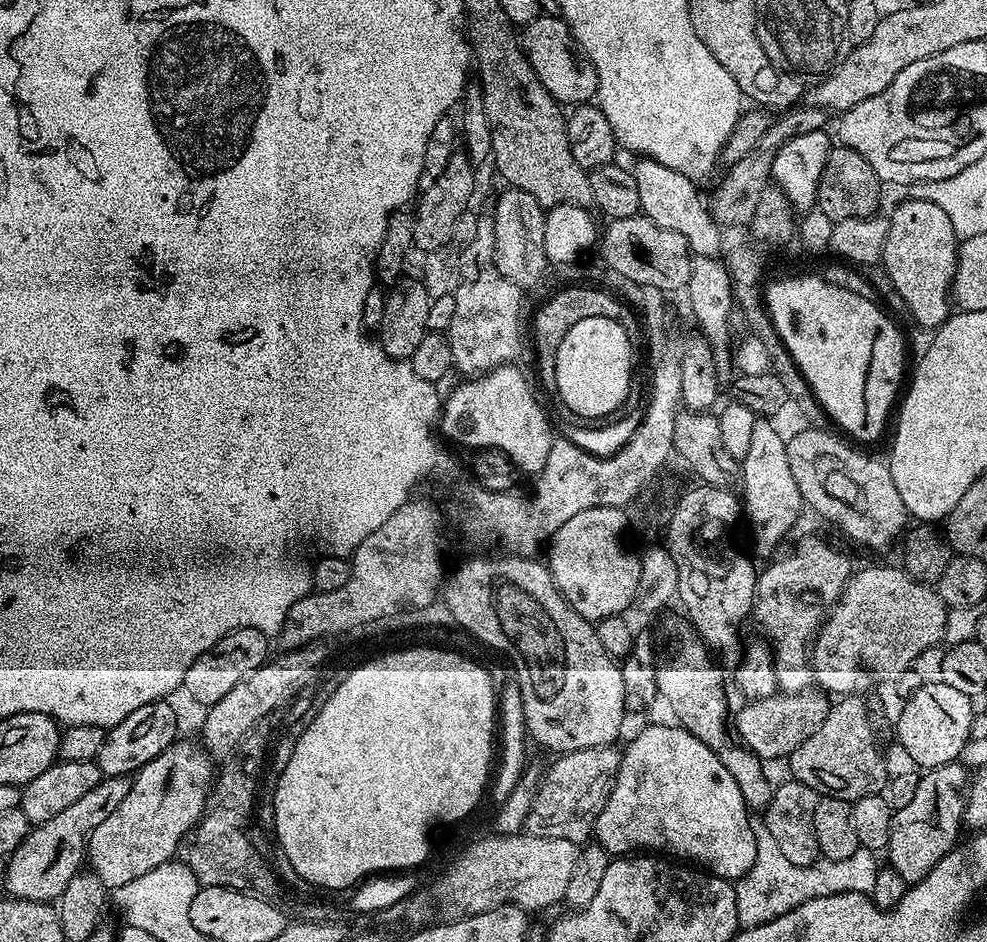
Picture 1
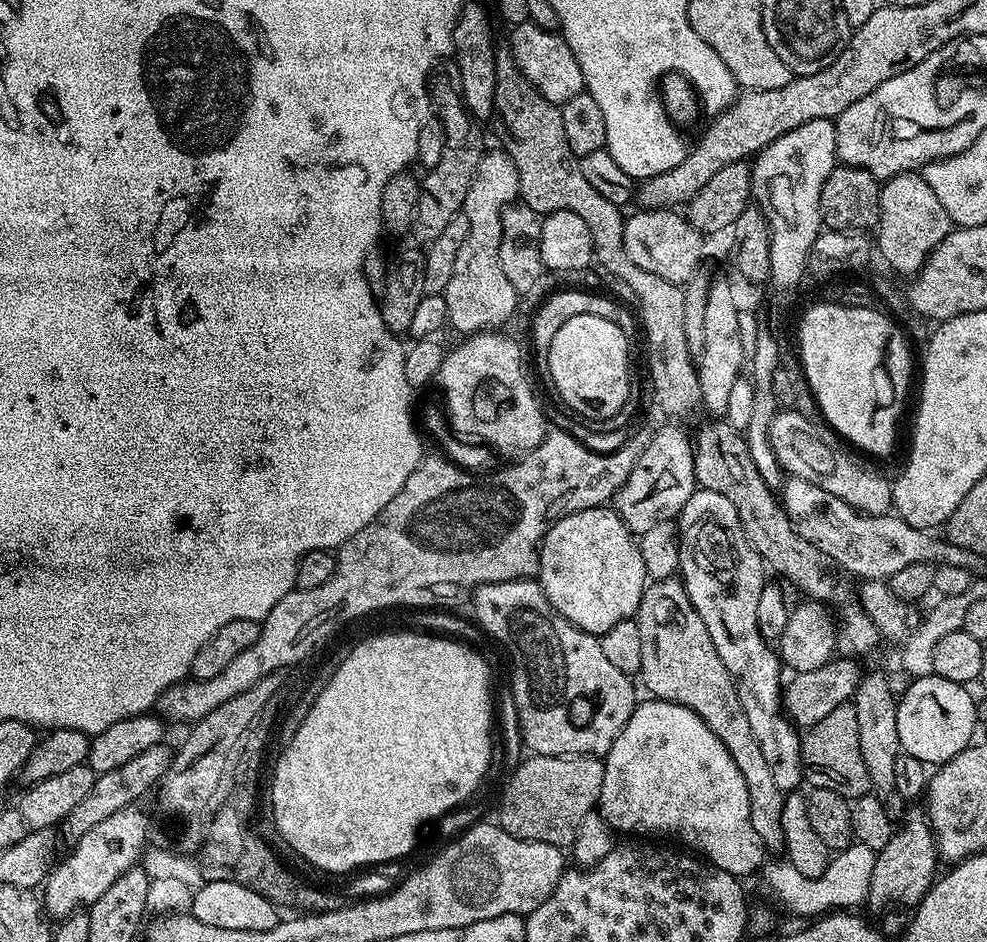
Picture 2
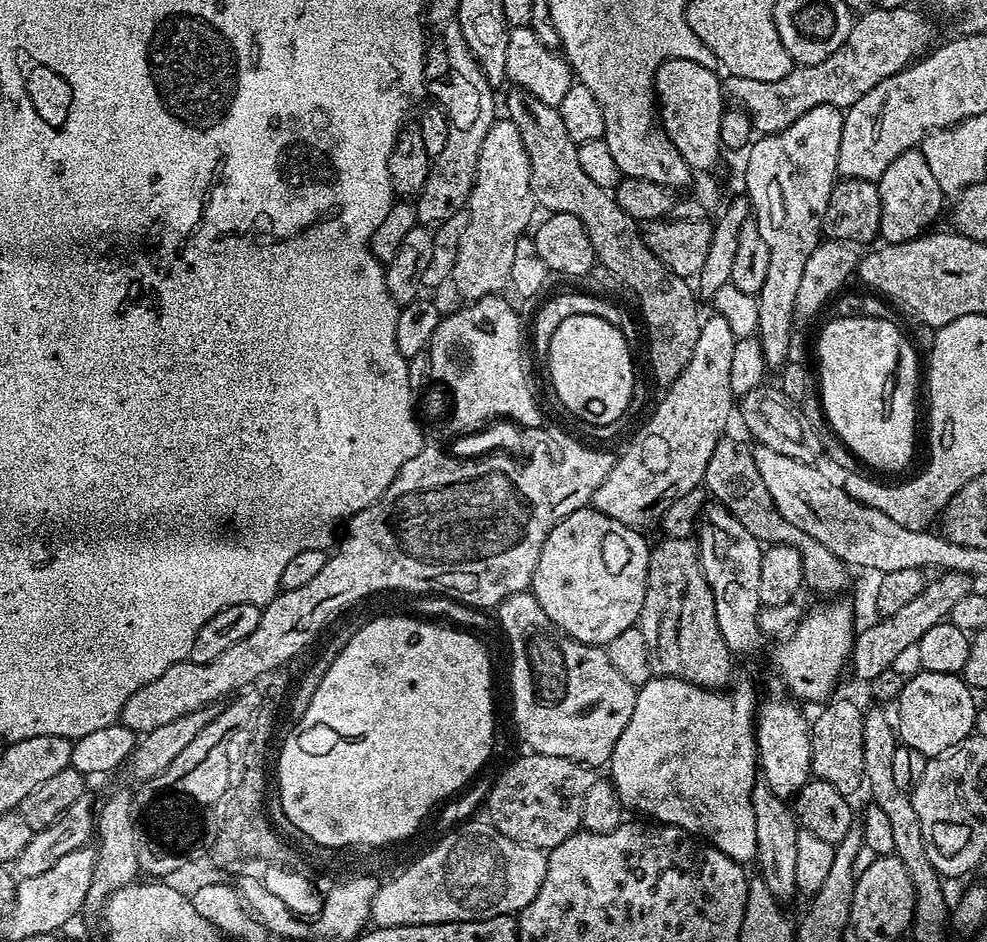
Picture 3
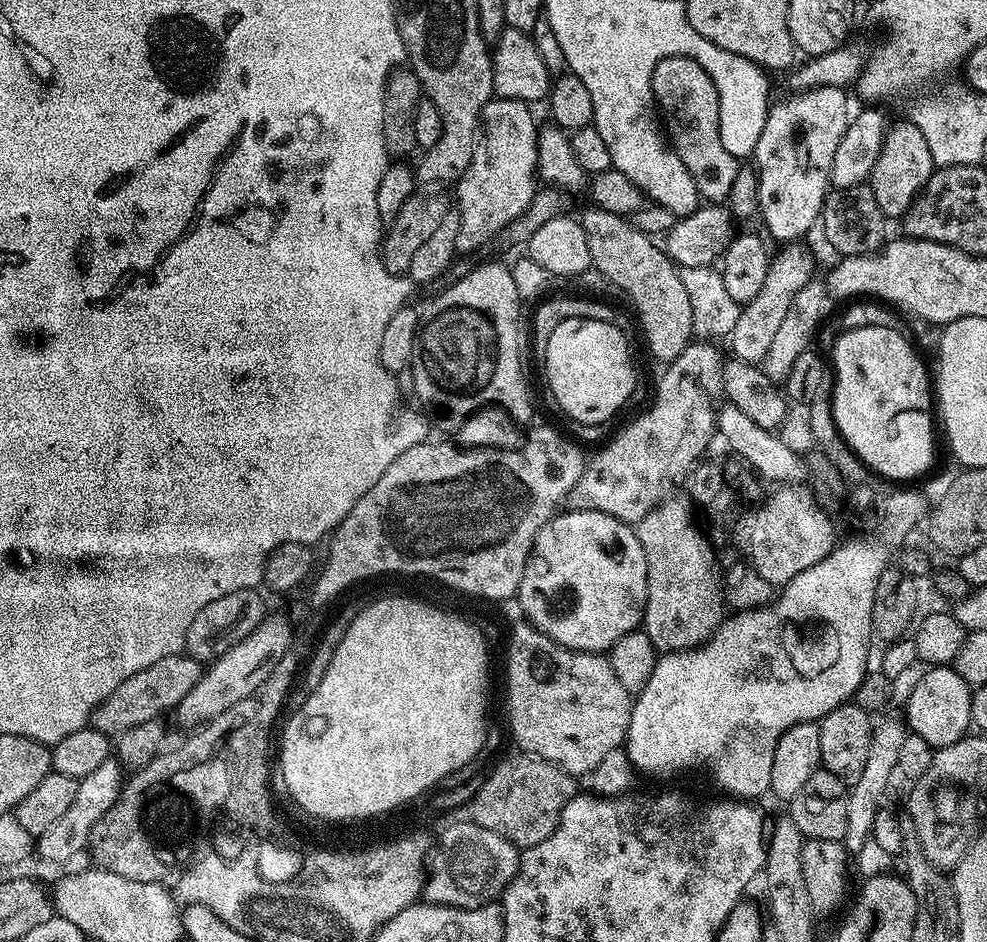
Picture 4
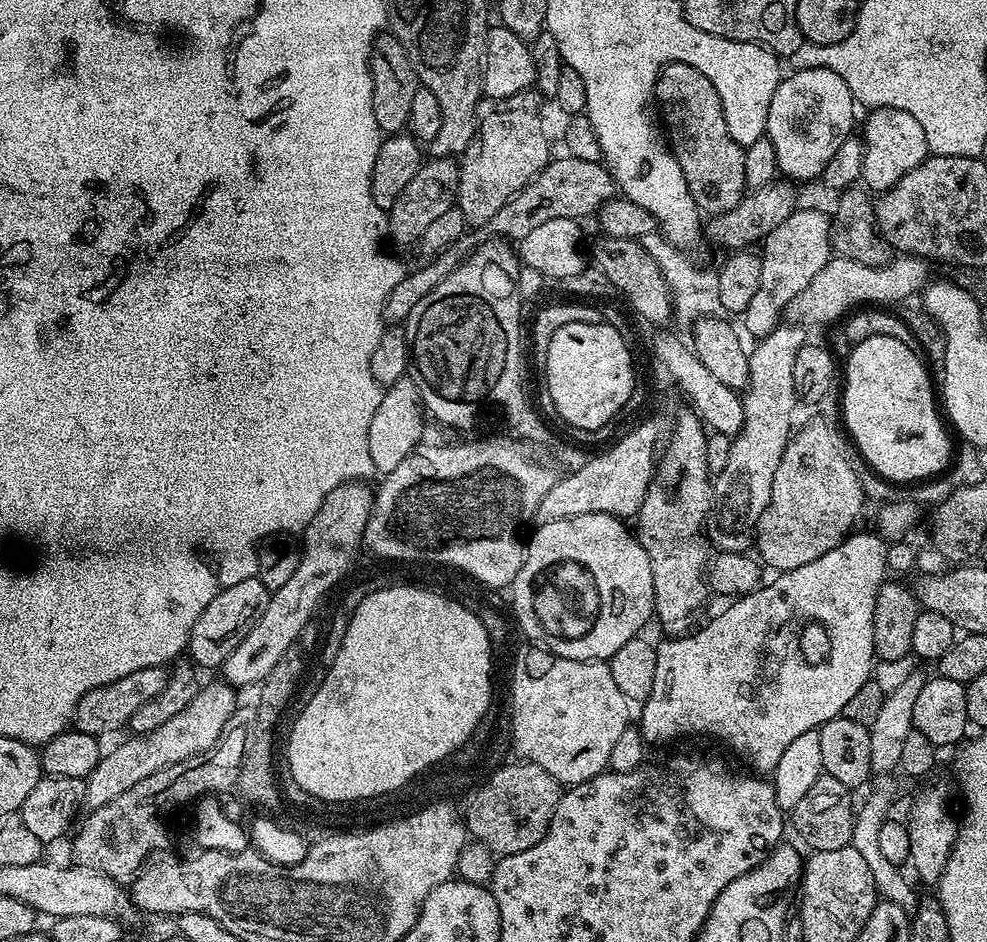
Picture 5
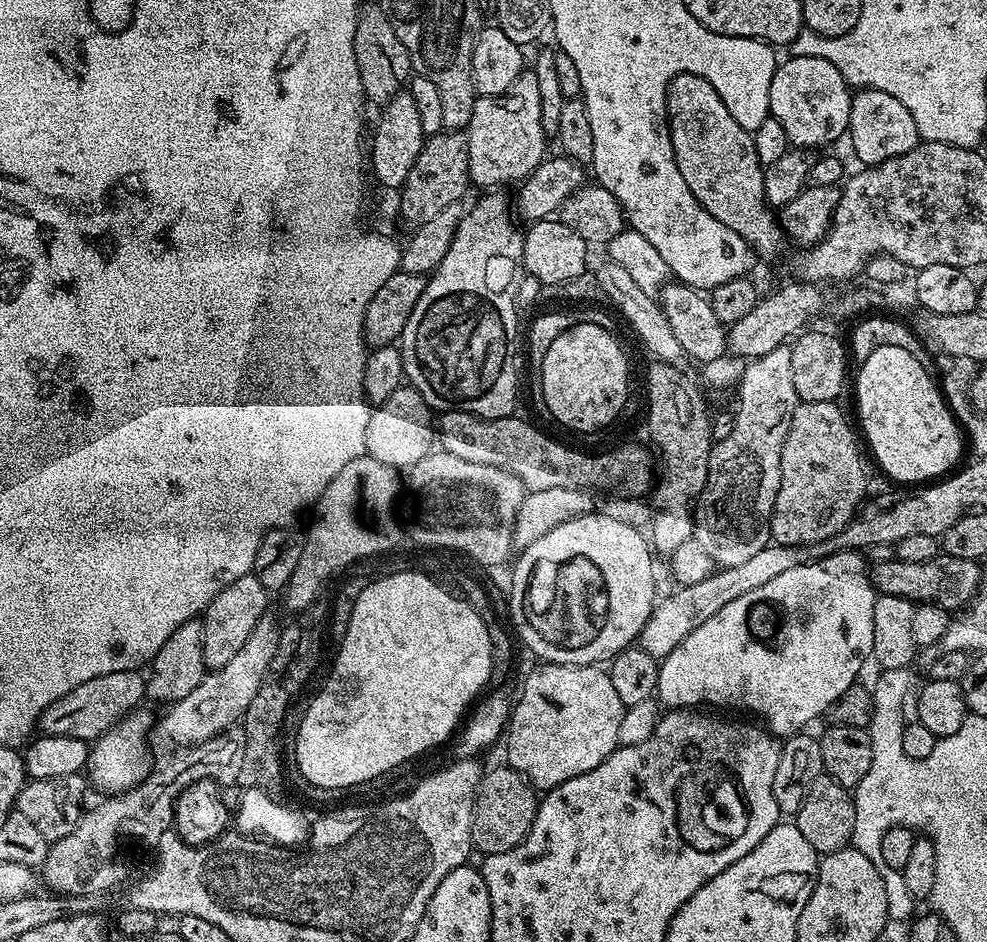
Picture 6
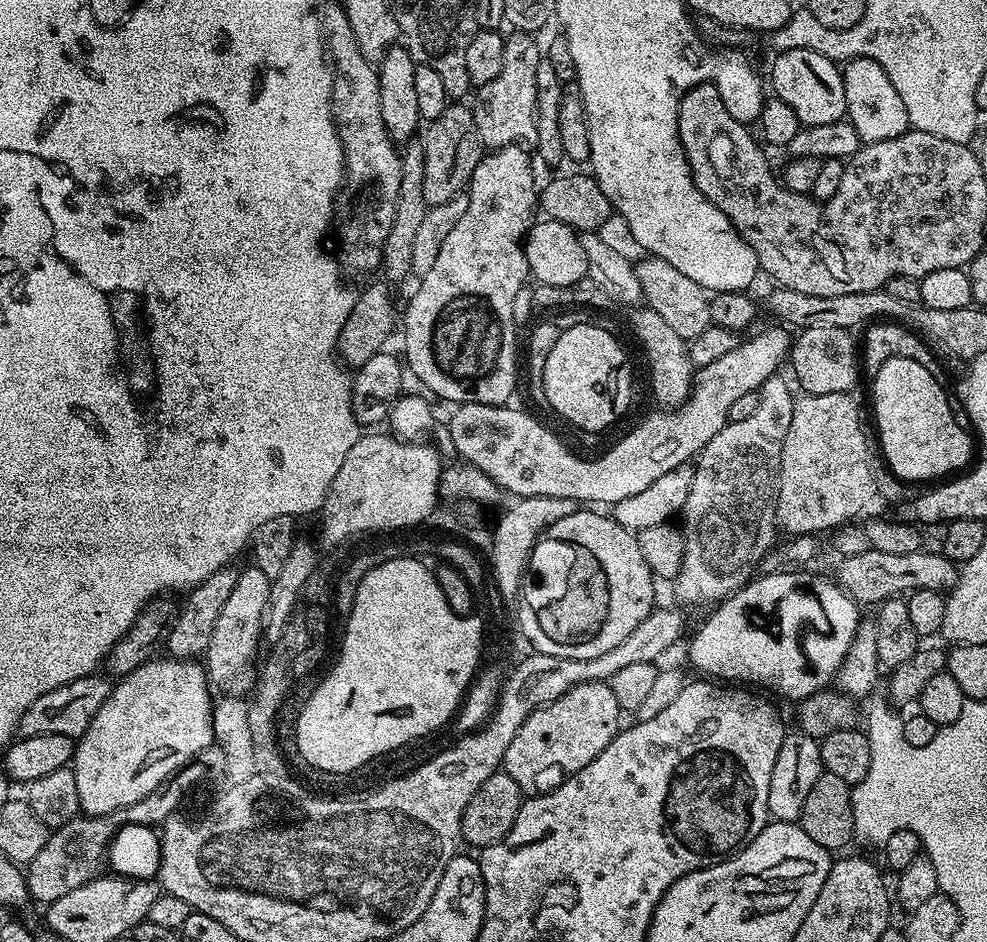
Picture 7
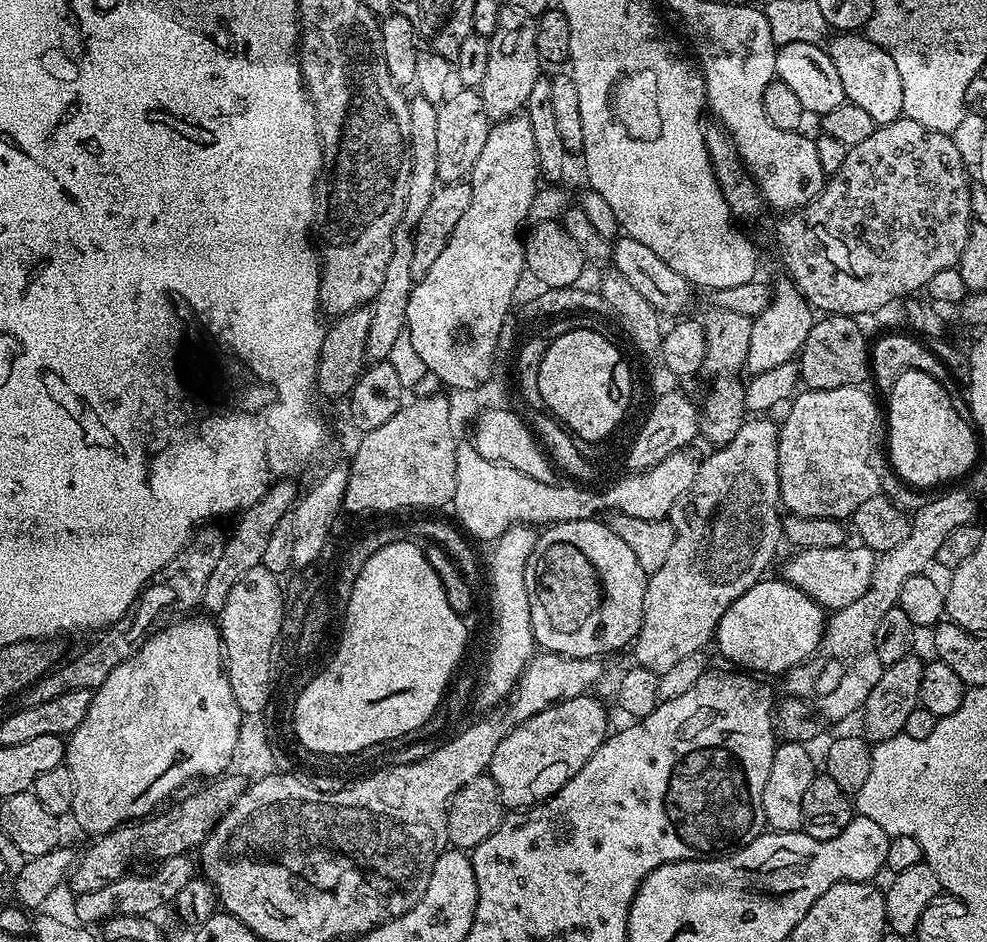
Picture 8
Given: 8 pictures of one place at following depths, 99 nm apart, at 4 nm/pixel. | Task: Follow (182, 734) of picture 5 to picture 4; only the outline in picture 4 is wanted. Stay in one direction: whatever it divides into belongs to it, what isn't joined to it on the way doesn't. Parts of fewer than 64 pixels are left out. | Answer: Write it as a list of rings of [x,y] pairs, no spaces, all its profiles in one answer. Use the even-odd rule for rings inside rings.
[[[110,758],[102,762],[98,770],[86,774],[86,778],[79,782],[78,794],[74,796],[70,810],[66,810],[66,814],[62,814],[62,819],[56,825],[50,826],[50,830],[35,841],[35,855],[41,856],[48,864],[64,864],[67,860],[74,859],[80,851],[83,853],[87,849],[88,835],[94,830],[98,818],[102,818],[102,814],[106,814],[116,805],[126,783],[126,776],[119,759]]]

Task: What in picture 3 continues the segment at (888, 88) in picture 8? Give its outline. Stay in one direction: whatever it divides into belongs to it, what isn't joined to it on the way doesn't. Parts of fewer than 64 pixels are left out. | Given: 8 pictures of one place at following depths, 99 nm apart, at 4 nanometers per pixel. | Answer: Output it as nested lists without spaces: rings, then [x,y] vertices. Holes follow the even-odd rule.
[[[919,147],[898,154],[898,158],[894,158],[894,162],[890,162],[890,166],[886,166],[886,170],[881,174],[878,187],[880,189],[880,201],[882,202],[879,239],[884,244],[901,244],[925,235],[935,225],[932,223],[939,218],[940,211],[944,208],[946,194],[942,190],[942,186],[938,186],[934,173],[930,171],[930,166],[926,166],[926,158],[920,152]]]

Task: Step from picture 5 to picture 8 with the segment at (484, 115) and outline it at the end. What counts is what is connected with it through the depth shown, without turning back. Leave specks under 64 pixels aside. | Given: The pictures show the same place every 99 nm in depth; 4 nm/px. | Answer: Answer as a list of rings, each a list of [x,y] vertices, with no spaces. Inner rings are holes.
[[[501,7],[500,23],[496,25],[488,45],[490,59],[478,91],[489,121],[499,122],[523,109],[534,82],[542,75],[542,61],[536,45],[536,20],[517,8]]]

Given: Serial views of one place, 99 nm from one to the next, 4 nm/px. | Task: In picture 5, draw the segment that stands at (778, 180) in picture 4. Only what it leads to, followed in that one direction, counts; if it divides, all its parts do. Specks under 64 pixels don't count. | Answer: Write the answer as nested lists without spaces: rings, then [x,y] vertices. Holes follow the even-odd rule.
[[[811,68],[789,71],[774,90],[768,111],[766,139],[774,146],[777,169],[793,182],[823,177],[826,162],[853,135],[854,101],[846,82],[834,70]]]

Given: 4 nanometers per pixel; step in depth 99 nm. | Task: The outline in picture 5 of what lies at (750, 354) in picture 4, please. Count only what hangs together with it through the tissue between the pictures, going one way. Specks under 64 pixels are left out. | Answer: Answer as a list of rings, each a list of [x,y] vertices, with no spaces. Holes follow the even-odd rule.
[[[797,207],[790,218],[782,222],[782,226],[774,226],[774,230],[770,230],[770,234],[762,242],[762,248],[762,279],[758,281],[758,290],[750,301],[750,306],[746,306],[742,313],[743,331],[748,331],[752,338],[773,332],[787,313],[788,303],[802,294],[802,290],[806,290],[806,286],[814,282],[818,270],[828,264],[833,255],[829,213],[819,212],[816,208]]]

